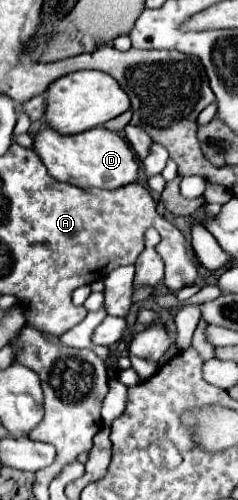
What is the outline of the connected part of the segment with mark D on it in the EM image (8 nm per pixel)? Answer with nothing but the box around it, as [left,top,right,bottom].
[33,126,139,190]

